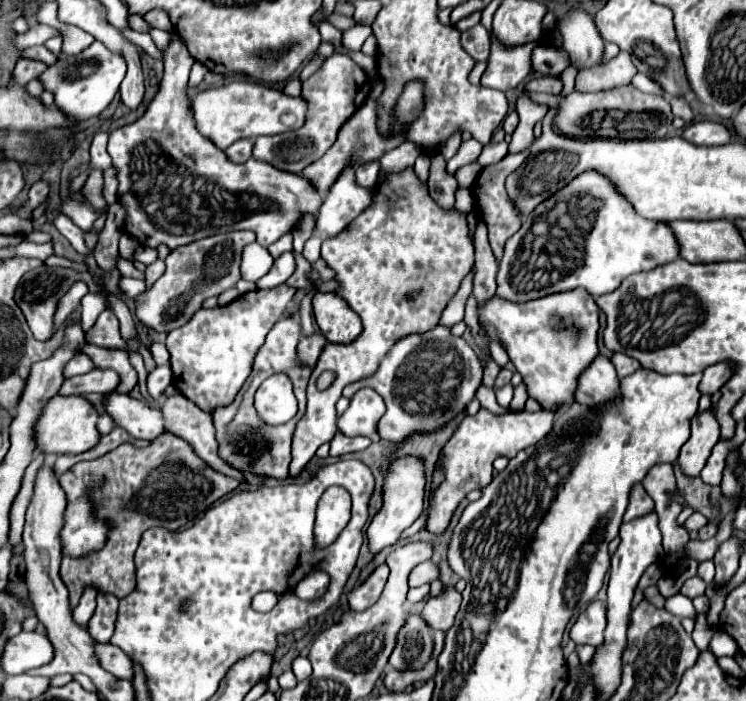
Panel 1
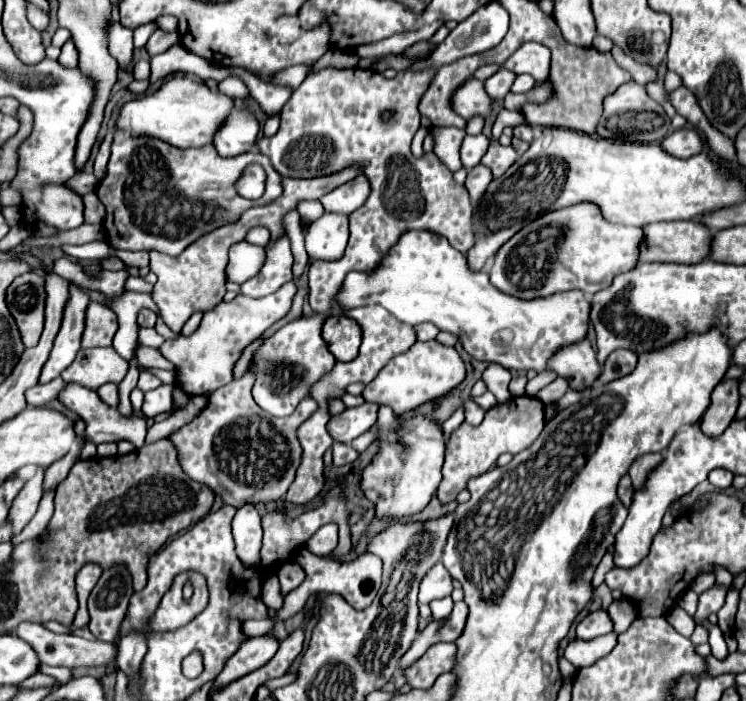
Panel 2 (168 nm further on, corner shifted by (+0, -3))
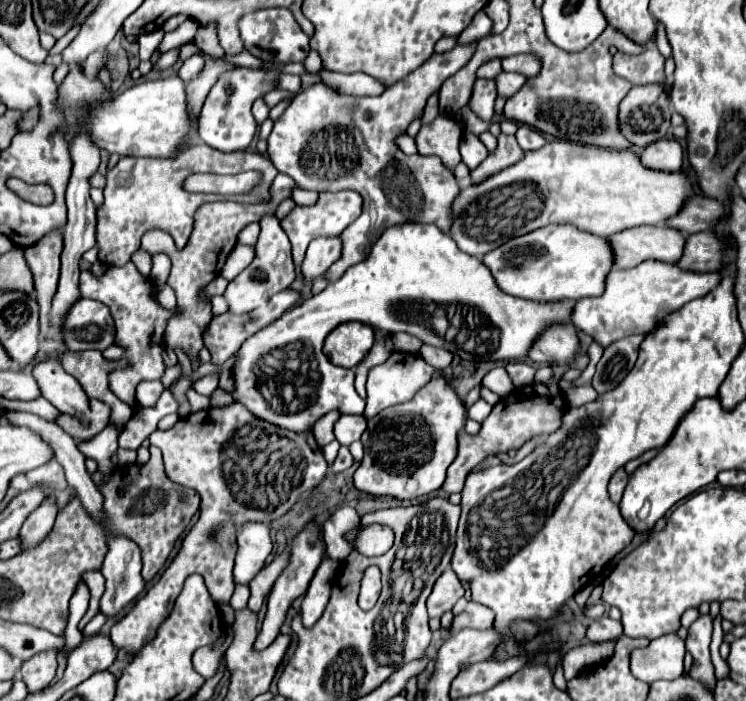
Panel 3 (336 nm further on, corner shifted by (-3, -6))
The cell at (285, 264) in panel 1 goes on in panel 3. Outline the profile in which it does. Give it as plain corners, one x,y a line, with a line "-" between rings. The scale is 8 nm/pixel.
262,215
260,237
256,243
256,259
238,277
234,277
228,283
222,297
228,303
228,311
232,311
236,315
250,313
256,307
264,305
272,295
284,291
294,281
294,277
296,277
296,273
294,273
294,263
292,263
292,255
290,255
290,241
288,241
286,233
282,231
278,217

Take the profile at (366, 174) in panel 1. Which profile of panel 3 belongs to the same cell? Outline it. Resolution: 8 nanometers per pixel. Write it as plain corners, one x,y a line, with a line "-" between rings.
338,191
338,193
320,193
318,201
314,205
296,205
292,209
292,213
288,213
280,225
286,231
290,243
292,243
292,257
294,257
294,265
300,267
300,263
304,261
304,253
306,247
312,239
316,237
336,237
342,233
342,229
346,229
358,215
362,213
362,197
356,191

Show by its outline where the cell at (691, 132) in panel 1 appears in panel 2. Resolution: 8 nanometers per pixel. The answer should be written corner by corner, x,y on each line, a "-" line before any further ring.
681,128
671,132
661,142
661,146
665,146
665,150
677,158
691,158
693,154
703,152
703,140
695,128

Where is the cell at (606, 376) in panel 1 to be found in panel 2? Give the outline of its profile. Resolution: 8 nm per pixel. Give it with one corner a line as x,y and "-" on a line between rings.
585,340
577,346
565,346
565,350
559,350
553,356
553,362
549,362
549,370
565,378
569,382
569,390
581,392
585,388
593,388
595,380
601,376
603,364
597,360
589,340

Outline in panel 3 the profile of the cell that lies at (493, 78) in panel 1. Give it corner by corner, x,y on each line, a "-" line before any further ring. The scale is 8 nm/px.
476,79
474,87
472,87
468,107
482,121
492,121
492,117
494,117
494,99
496,99
496,83
494,83
494,79

